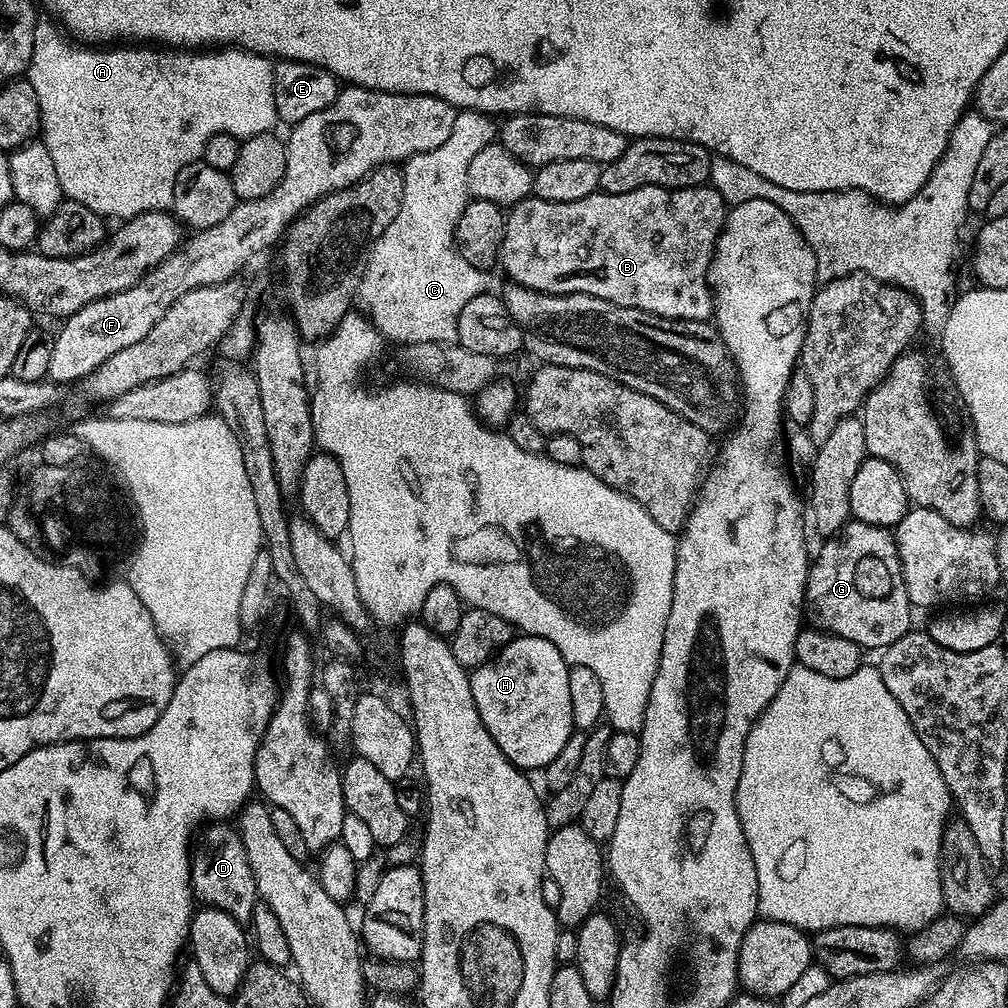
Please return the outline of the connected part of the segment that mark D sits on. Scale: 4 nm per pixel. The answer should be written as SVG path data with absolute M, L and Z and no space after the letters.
M212 826L208 837L199 844L192 856L192 891L201 905L217 908L230 914L235 920L248 922L258 903L258 893L254 882L254 870L246 858L246 846L239 831L224 826Z

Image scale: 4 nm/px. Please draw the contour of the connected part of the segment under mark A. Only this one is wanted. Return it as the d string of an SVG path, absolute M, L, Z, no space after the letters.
M37 23L34 30L34 54L26 78L30 86L34 86L34 94L38 94L42 143L46 146L46 150L50 150L50 158L54 158L54 170L58 170L58 182L65 197L79 204L85 204L99 216L127 218L143 212L163 212L171 209L174 182L178 174L186 166L197 163L203 157L204 144L210 138L214 138L214 134L230 134L241 138L261 136L263 132L272 132L275 124L278 124L272 73L274 64L269 57L262 56L258 52L247 52L245 48L239 46L220 46L215 50L160 50L164 52L155 52L152 49L155 47L152 46L124 46L128 48L81 46L69 39L55 23L52 24Z

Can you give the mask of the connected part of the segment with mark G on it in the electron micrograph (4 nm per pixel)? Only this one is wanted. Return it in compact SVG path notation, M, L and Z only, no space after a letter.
M858 519L844 525L844 531L823 541L820 553L815 553L808 566L808 585L804 591L806 616L821 632L833 632L842 638L850 638L861 649L889 648L898 638L905 636L913 627L914 606L908 597L902 574L902 562L892 528L879 528L863 524Z

